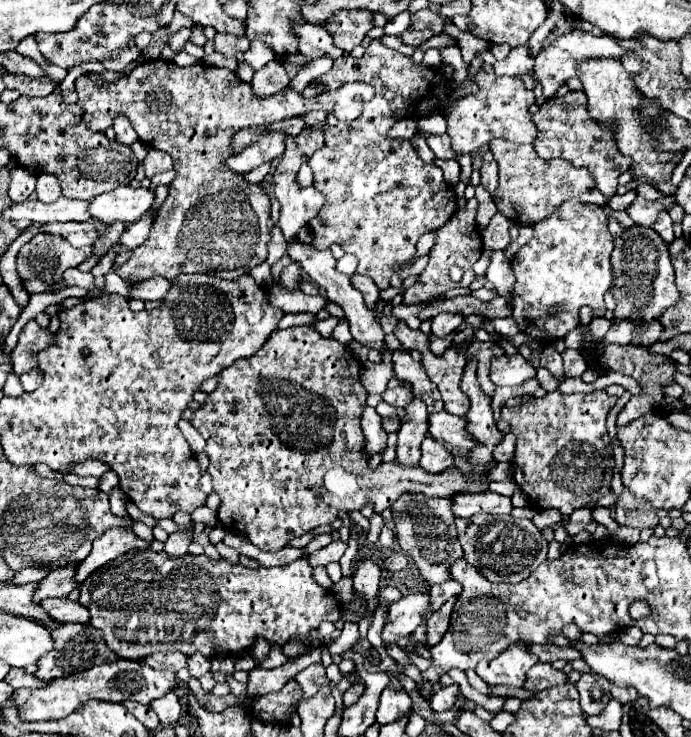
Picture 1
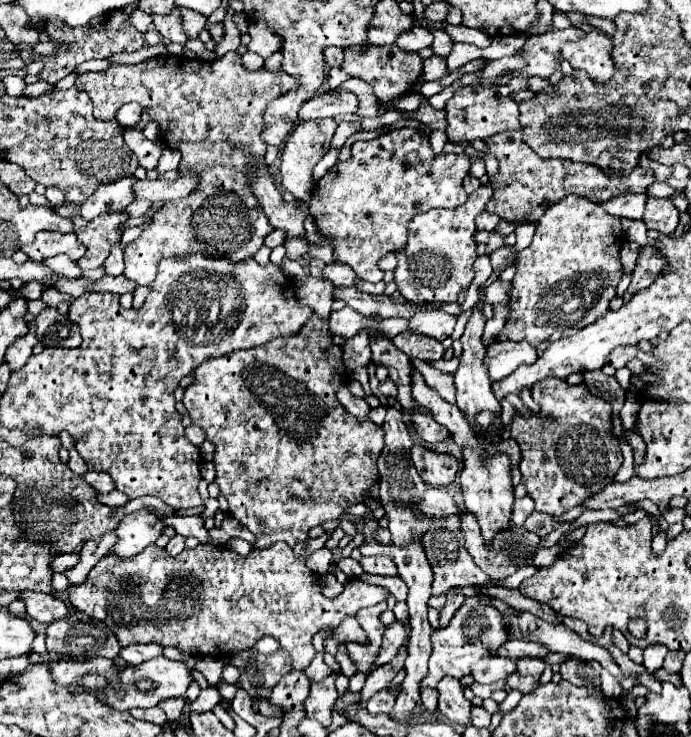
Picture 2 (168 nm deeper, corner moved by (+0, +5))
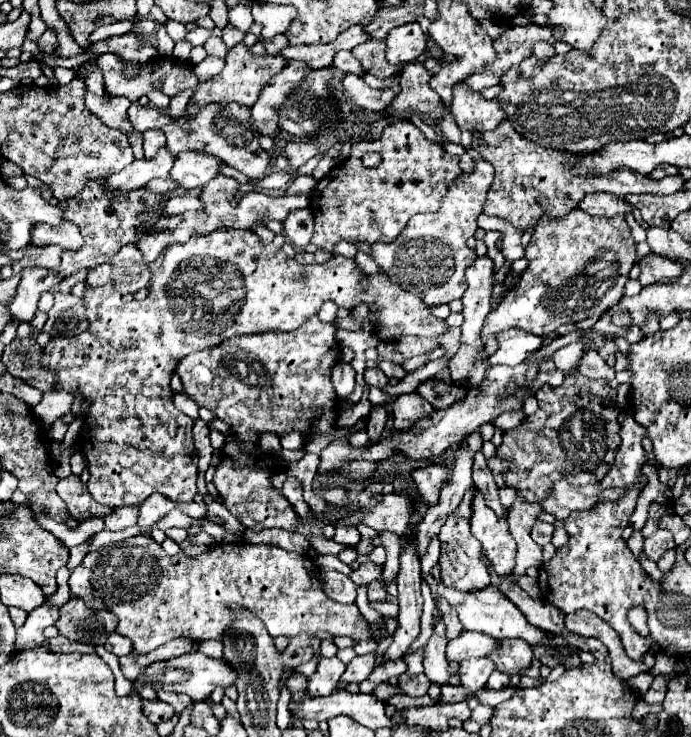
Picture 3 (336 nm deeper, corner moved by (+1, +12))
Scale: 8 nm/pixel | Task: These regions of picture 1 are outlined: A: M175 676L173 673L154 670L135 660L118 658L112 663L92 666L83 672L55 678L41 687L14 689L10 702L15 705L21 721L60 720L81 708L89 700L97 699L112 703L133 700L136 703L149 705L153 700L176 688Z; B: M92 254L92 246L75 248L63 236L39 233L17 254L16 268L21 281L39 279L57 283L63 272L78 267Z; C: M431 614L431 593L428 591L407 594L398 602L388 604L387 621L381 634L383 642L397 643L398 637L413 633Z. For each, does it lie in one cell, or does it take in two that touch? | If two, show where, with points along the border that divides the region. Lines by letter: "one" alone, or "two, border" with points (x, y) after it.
A: one
B: one
C: one

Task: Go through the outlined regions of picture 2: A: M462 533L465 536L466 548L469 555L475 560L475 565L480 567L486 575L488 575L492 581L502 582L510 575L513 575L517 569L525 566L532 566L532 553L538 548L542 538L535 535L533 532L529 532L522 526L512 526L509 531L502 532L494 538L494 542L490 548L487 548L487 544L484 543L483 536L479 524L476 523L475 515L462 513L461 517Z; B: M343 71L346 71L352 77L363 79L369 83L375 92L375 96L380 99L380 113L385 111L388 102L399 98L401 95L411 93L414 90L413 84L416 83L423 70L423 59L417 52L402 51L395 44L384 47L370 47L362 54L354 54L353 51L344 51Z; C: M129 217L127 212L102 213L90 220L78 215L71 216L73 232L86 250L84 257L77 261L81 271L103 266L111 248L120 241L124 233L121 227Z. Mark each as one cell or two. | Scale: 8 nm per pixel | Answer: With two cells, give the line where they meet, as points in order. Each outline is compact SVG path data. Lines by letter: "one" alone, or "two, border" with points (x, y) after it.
A: one
B: one
C: one

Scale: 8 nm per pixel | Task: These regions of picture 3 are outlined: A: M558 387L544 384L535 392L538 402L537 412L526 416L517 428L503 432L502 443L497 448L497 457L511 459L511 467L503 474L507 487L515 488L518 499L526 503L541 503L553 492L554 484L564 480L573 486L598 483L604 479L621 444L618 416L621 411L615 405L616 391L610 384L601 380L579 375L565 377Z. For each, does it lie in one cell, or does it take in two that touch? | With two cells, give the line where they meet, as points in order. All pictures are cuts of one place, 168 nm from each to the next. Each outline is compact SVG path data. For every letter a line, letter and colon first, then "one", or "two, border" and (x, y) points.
A: one

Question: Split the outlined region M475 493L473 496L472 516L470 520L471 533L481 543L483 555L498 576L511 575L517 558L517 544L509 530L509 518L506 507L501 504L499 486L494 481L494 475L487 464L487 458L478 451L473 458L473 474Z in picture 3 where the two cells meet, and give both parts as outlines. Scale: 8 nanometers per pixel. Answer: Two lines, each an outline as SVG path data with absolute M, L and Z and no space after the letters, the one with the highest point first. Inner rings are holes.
M478 451L473 458L473 474L475 488L483 492L485 501L489 508L496 512L497 516L507 515L508 509L501 504L499 497L499 486L494 481L494 475L487 464L487 458L482 451Z
M477 488L471 510L471 533L481 543L483 555L498 576L511 575L517 558L517 544L509 530L508 516L497 516Z

